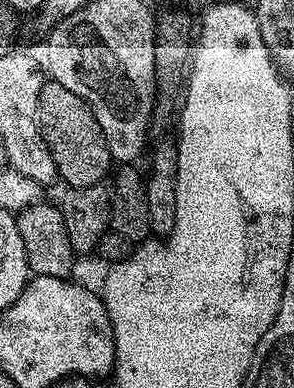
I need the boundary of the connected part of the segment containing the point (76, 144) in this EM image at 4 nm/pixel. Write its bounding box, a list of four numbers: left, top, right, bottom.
[38,80,112,189]

